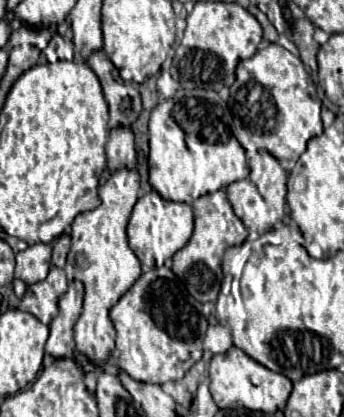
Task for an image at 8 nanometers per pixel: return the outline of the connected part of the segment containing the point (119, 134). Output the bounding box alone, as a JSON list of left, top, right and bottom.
[105,129,137,173]

